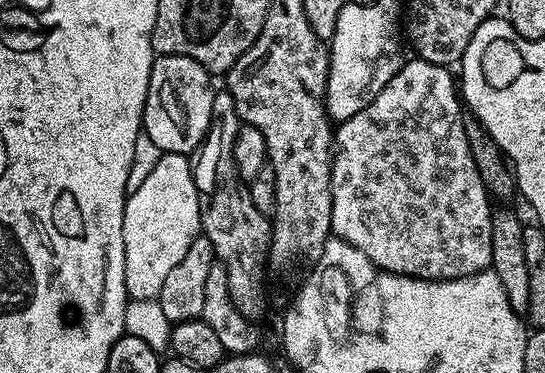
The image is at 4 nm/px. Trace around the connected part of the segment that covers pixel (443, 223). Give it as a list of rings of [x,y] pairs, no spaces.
[[[419,59],[405,60],[400,69],[374,95],[374,99],[358,115],[339,122],[334,133],[334,148],[332,151],[332,233],[350,243],[366,255],[380,269],[387,273],[397,273],[407,277],[417,277],[423,281],[449,281],[459,277],[469,277],[475,273],[483,273],[492,264],[490,251],[490,231],[492,230],[493,206],[490,196],[484,189],[482,179],[479,178],[478,168],[475,167],[474,158],[470,153],[470,143],[466,139],[466,130],[463,126],[465,110],[462,108],[462,98],[458,92],[457,82],[447,68],[435,65],[429,61]]]

